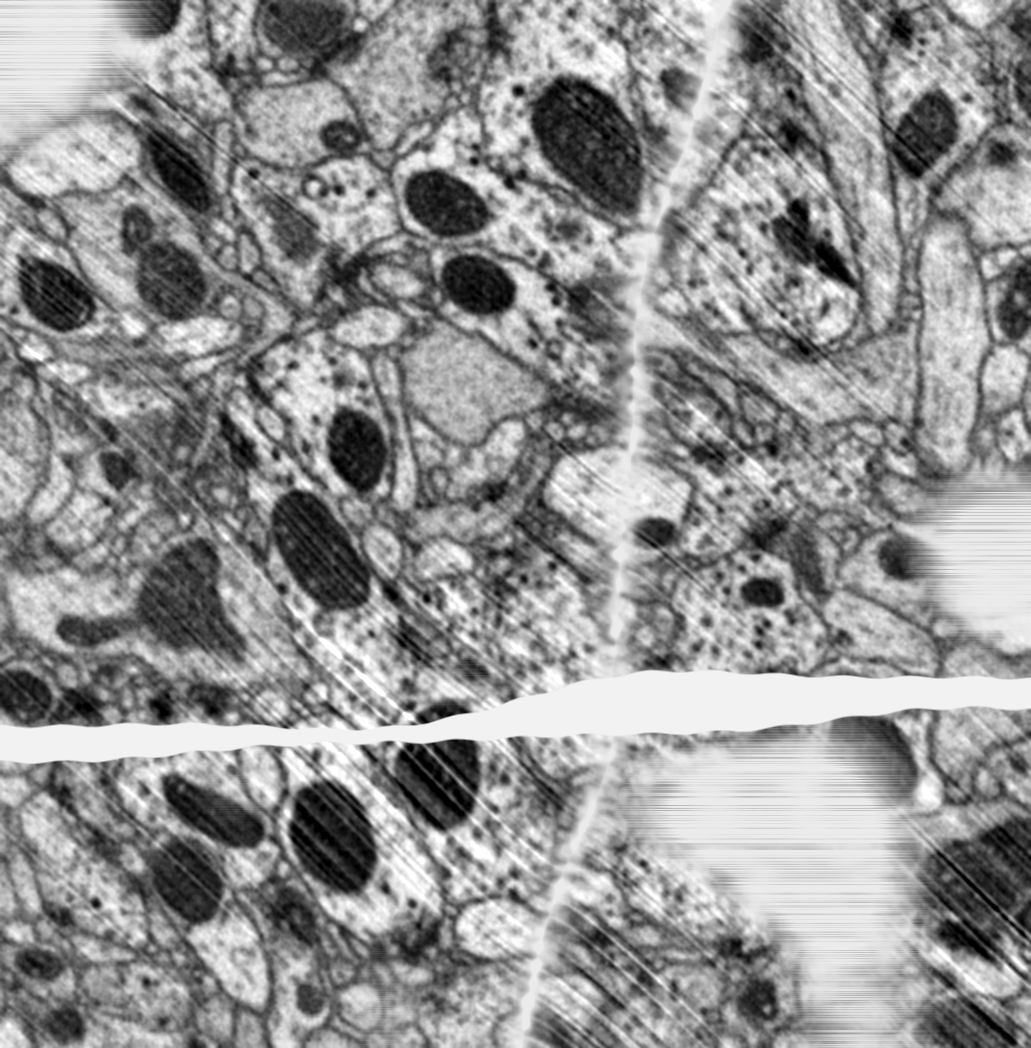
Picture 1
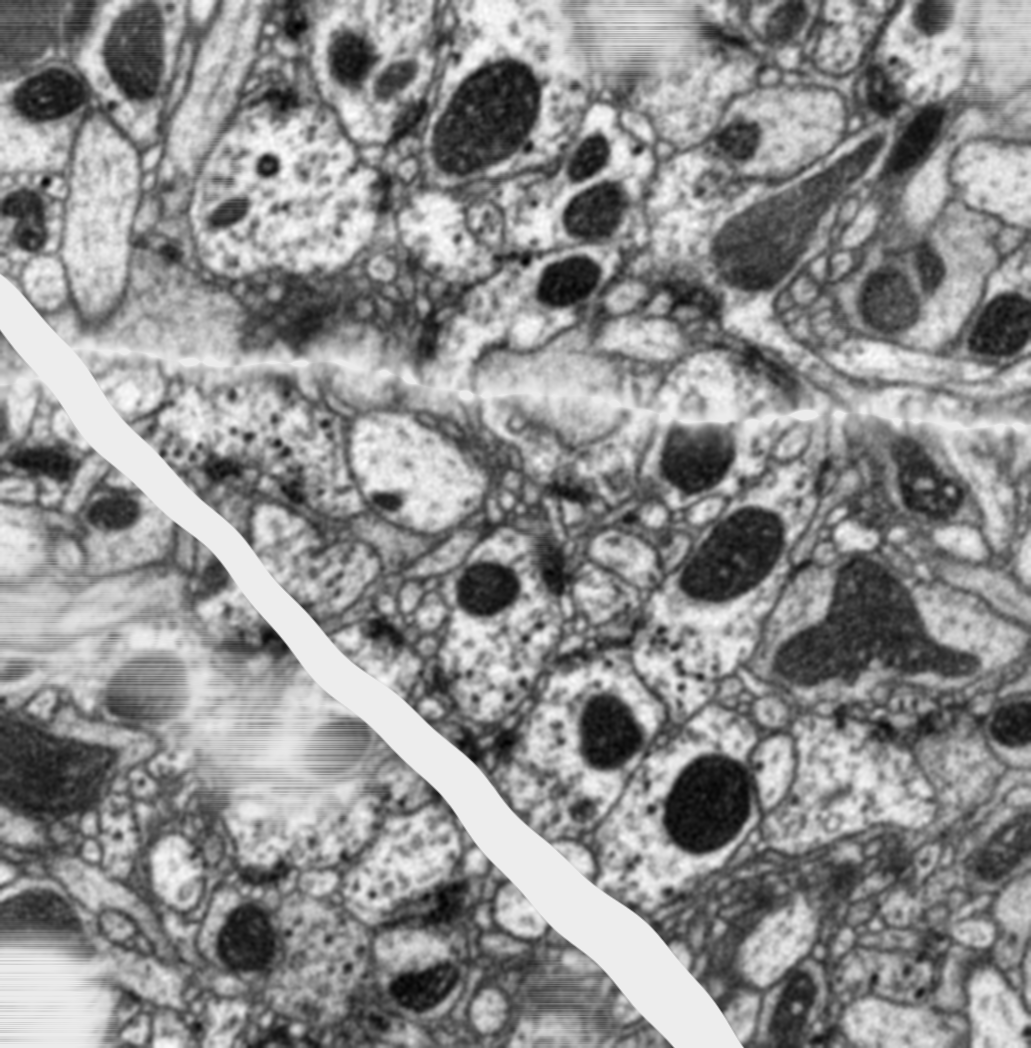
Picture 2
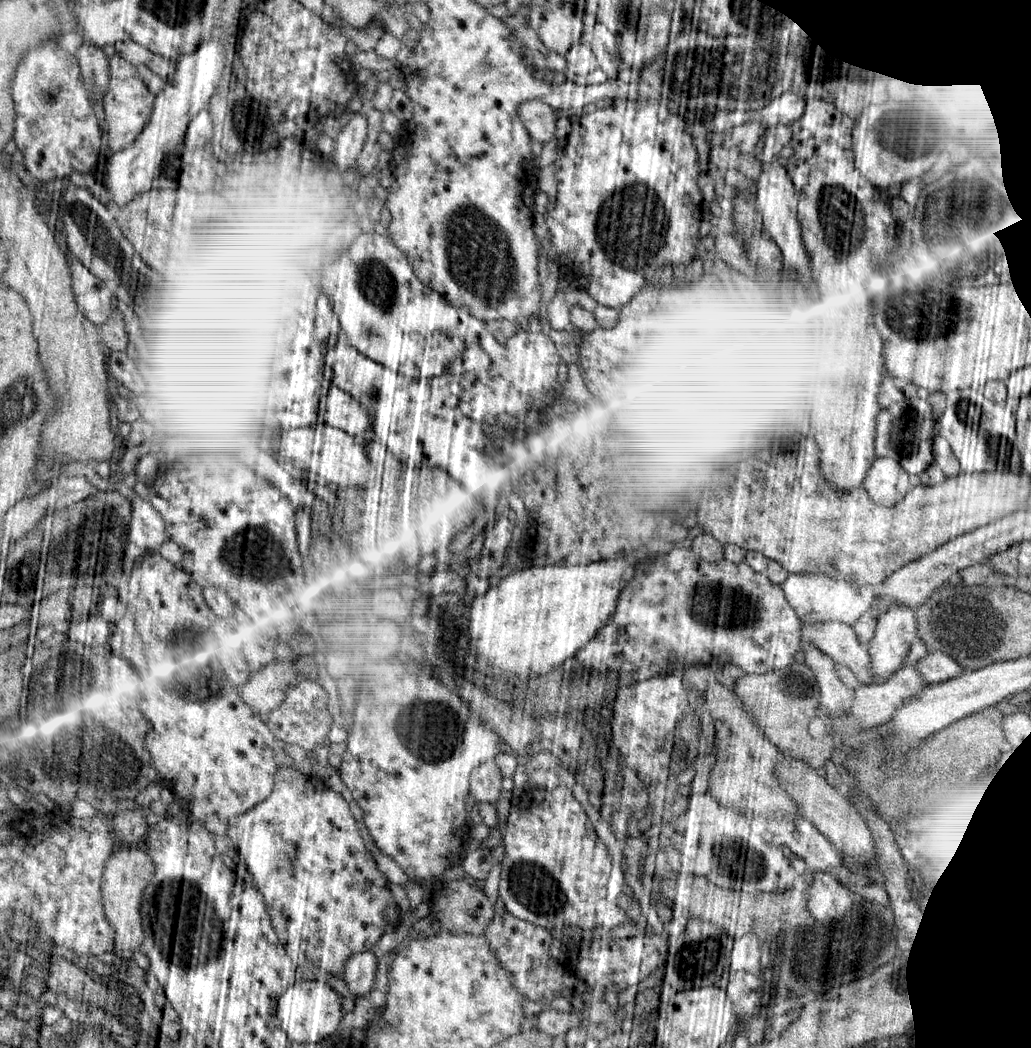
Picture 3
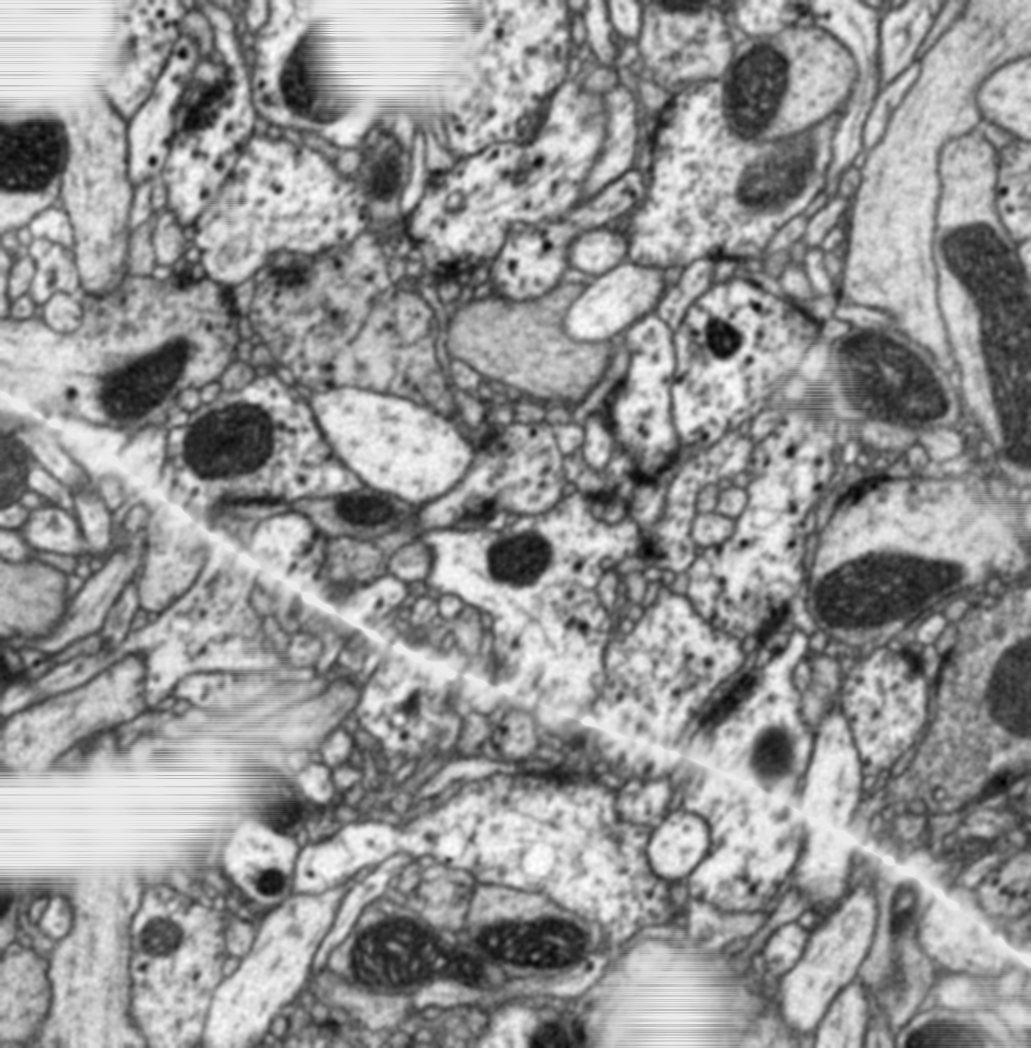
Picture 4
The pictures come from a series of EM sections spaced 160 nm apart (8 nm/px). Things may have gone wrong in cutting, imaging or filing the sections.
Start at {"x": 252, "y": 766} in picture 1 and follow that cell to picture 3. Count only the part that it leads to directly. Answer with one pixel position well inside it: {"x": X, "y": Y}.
{"x": 125, "y": 875}

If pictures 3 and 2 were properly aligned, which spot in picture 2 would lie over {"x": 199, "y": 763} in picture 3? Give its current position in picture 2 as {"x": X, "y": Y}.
{"x": 707, "y": 648}

